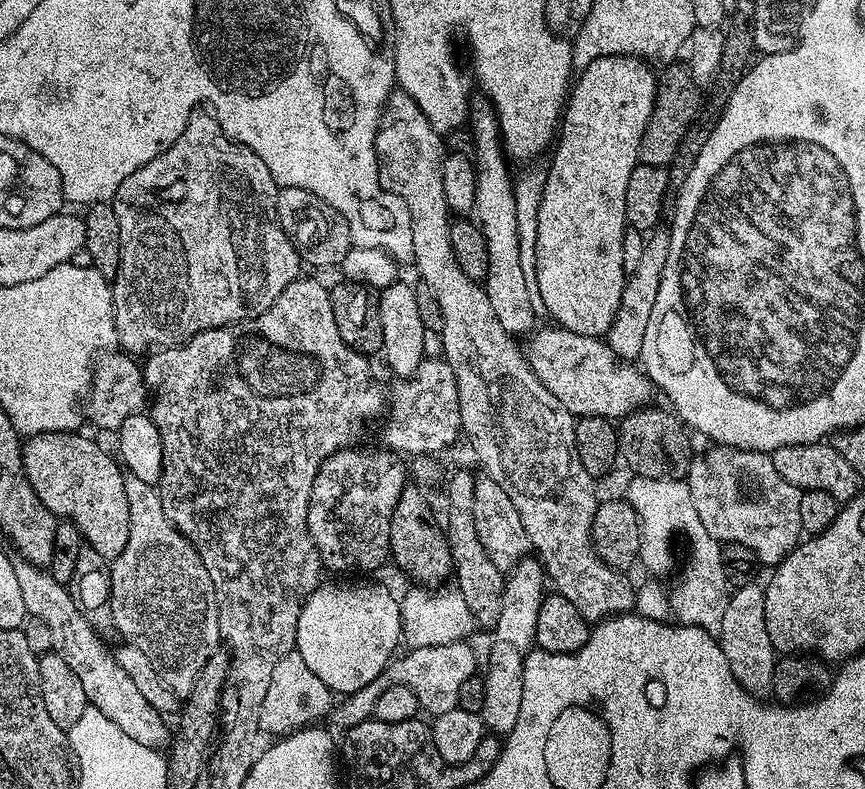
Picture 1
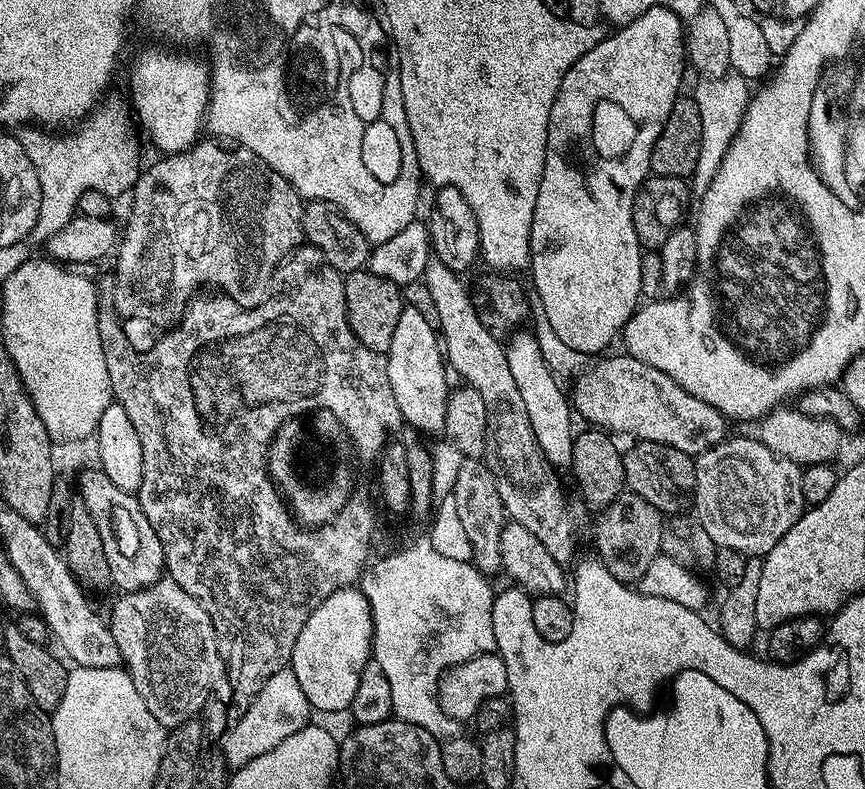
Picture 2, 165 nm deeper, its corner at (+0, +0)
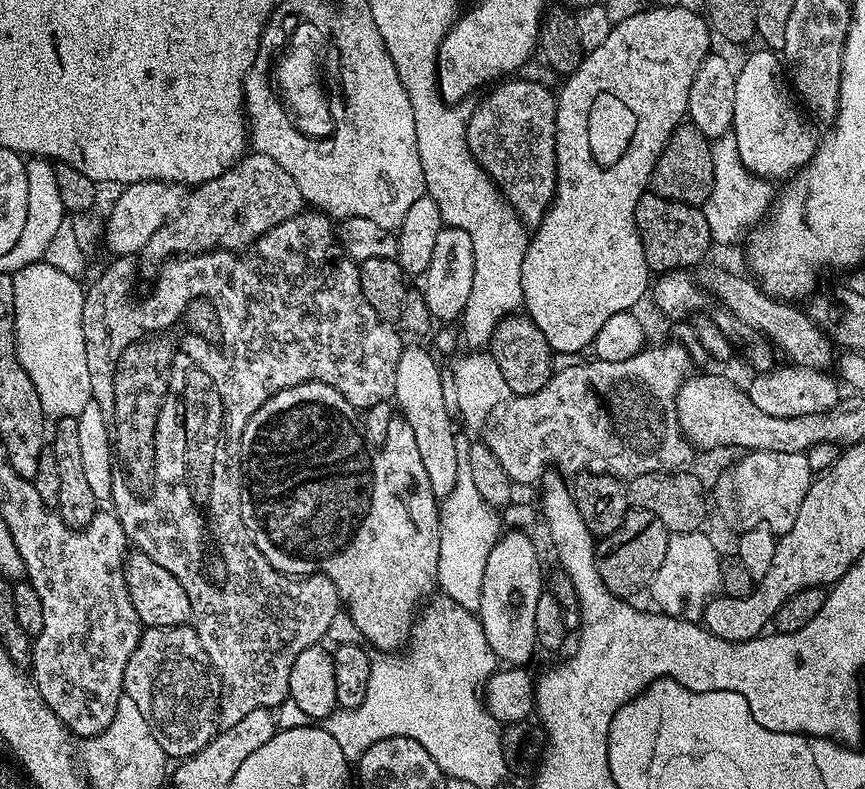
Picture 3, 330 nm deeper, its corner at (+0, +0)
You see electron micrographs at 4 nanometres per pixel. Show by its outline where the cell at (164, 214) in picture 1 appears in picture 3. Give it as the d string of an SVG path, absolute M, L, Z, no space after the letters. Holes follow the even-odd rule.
M258 151L241 156L231 168L218 174L218 178L195 185L189 192L192 193L187 193L180 215L174 217L169 224L163 224L154 234L154 238L150 238L150 242L146 242L144 249L138 253L139 263L143 267L145 264L152 270L159 269L181 254L195 254L205 250L247 249L274 226L298 215L306 204L304 195L298 190L298 182L294 182L294 178L290 178L290 174L286 174L286 170L282 170L282 166L274 162L274 158Z

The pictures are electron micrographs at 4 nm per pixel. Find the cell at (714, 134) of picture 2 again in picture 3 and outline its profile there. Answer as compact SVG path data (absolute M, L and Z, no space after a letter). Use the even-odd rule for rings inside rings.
M729 134L711 141L714 158L714 190L702 206L706 226L710 226L713 245L736 244L747 237L753 226L759 225L770 208L770 196L765 181L748 171L738 154L736 137Z

